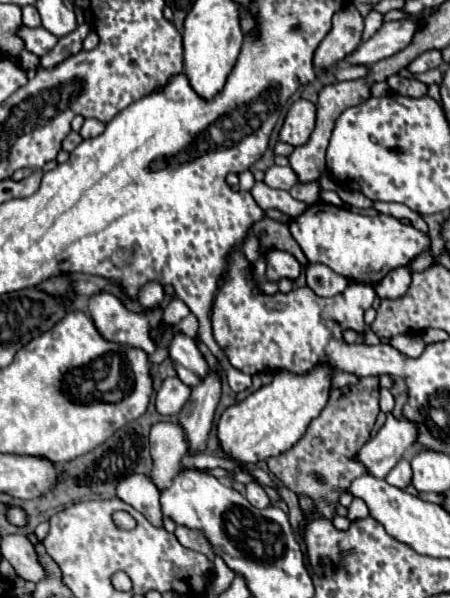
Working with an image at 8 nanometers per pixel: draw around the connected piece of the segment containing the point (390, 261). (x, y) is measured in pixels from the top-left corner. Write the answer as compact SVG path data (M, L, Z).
M324 201L310 205L288 225L308 261L324 263L338 275L364 285L380 283L392 269L408 265L418 253L430 247L430 239L424 233L416 231L412 225L400 223L390 215L366 217Z

